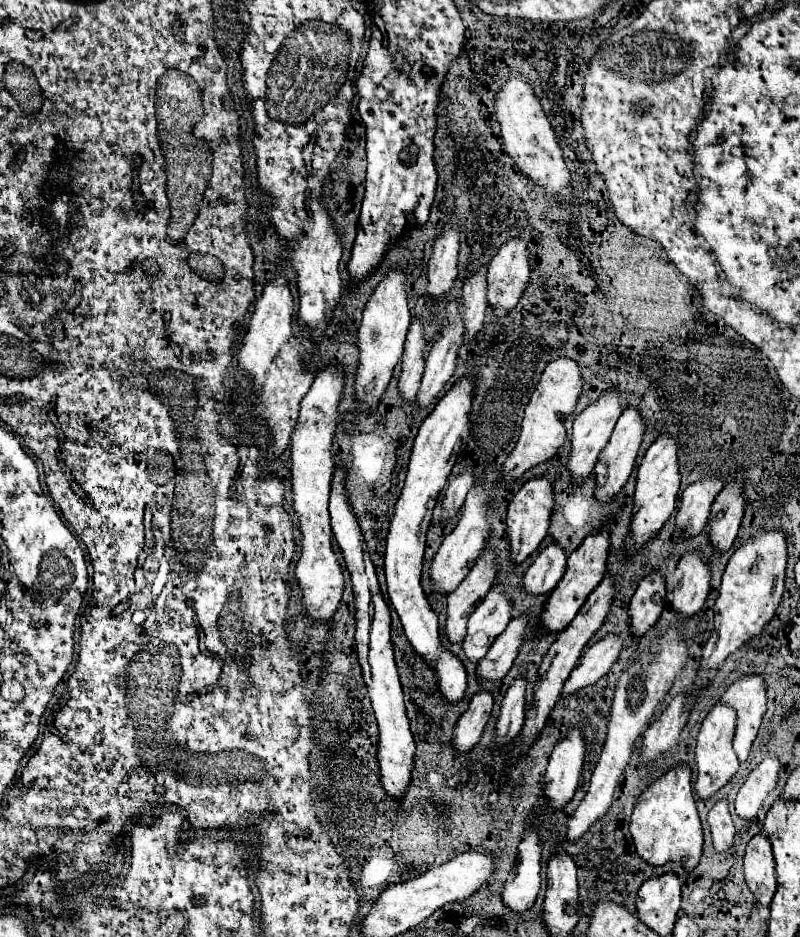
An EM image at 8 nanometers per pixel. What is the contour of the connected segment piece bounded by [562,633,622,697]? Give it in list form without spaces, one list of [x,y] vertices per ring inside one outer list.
[[[610,633],[604,639],[596,641],[594,645],[586,647],[582,651],[582,657],[580,657],[578,665],[570,673],[568,681],[564,683],[562,697],[578,691],[580,687],[594,685],[618,661],[620,651],[622,651],[622,637],[618,633]]]

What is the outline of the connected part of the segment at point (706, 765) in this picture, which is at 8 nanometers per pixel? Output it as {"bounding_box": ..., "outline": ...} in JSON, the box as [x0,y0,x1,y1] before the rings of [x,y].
{"bounding_box":[694,701,740,799],"outline":[[[718,701],[714,705],[714,709],[702,721],[702,727],[698,733],[698,745],[696,745],[698,775],[696,775],[696,783],[694,783],[694,791],[700,799],[712,797],[718,789],[722,789],[734,777],[734,773],[740,767],[740,761],[736,759],[736,753],[732,749],[734,729],[736,729],[736,711],[734,711],[734,707],[728,707],[722,701]]]}

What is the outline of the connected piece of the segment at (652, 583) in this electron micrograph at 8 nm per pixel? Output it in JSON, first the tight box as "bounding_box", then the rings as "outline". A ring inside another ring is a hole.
{"bounding_box":[630,571,666,639],"outline":[[[660,571],[648,573],[640,583],[630,601],[632,635],[638,639],[644,635],[660,617],[666,601],[666,579]]]}

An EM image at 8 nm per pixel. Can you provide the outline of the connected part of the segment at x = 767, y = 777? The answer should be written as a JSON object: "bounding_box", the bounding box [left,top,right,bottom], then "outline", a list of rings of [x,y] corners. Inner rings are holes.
{"bounding_box":[736,759,780,819],"outline":[[[764,759],[744,781],[736,795],[736,813],[742,819],[754,819],[758,809],[762,807],[766,795],[778,783],[780,763],[778,759]]]}

